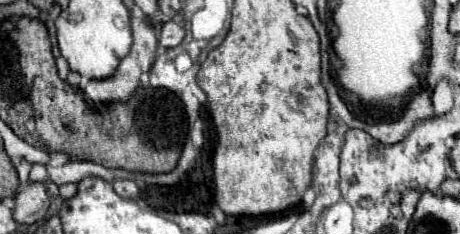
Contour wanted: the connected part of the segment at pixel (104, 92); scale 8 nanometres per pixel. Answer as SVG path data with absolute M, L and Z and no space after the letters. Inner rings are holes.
M133 19L131 27L133 27L133 47L131 47L131 53L125 59L121 59L121 65L117 67L117 71L111 77L101 79L101 81L87 81L87 85L83 89L87 101L91 101L95 105L107 105L107 103L117 103L117 101L119 103L127 101L127 99L131 99L133 91L137 89L141 73L151 69L153 55L157 51L157 33L155 33L155 29L147 21L141 23L141 21Z

